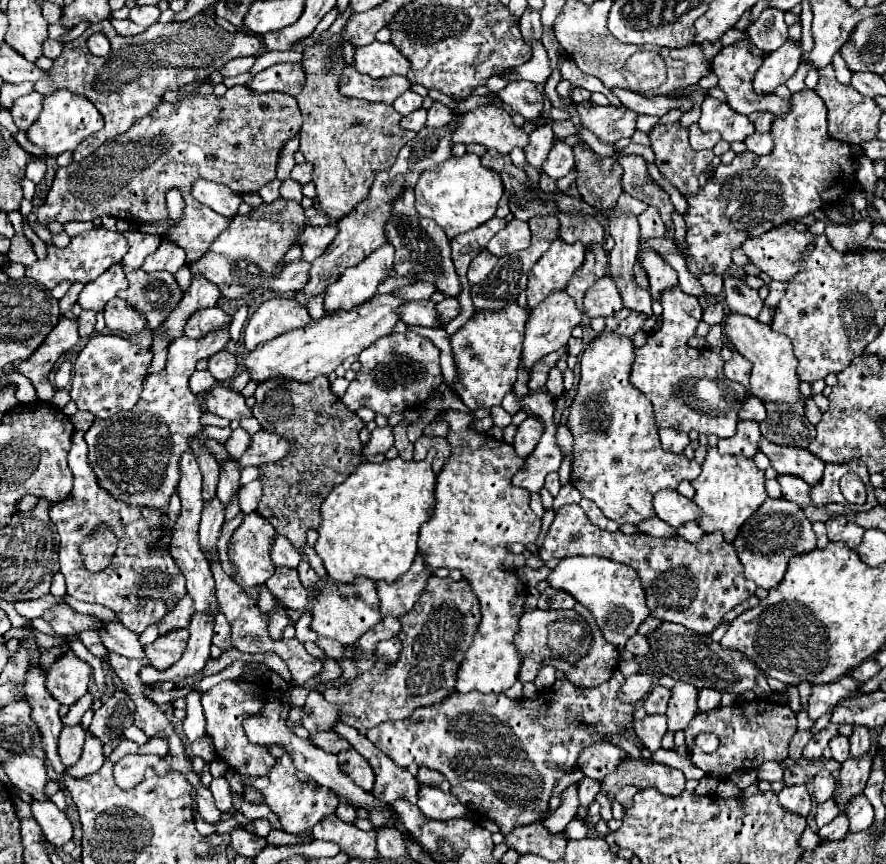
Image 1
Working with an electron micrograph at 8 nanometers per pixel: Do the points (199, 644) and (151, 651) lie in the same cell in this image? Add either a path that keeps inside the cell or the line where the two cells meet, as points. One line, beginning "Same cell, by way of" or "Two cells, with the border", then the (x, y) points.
Two cells, with the border (149, 664), (160, 671), (168, 670), (172, 665), (175, 665), (177, 660), (181, 659), (187, 647), (189, 641), (189, 631), (187, 630)

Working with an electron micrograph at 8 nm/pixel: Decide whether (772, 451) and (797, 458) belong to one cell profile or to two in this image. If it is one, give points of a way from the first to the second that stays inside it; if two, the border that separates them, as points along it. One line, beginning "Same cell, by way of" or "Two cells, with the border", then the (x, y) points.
Same cell, by way of (785, 452)

